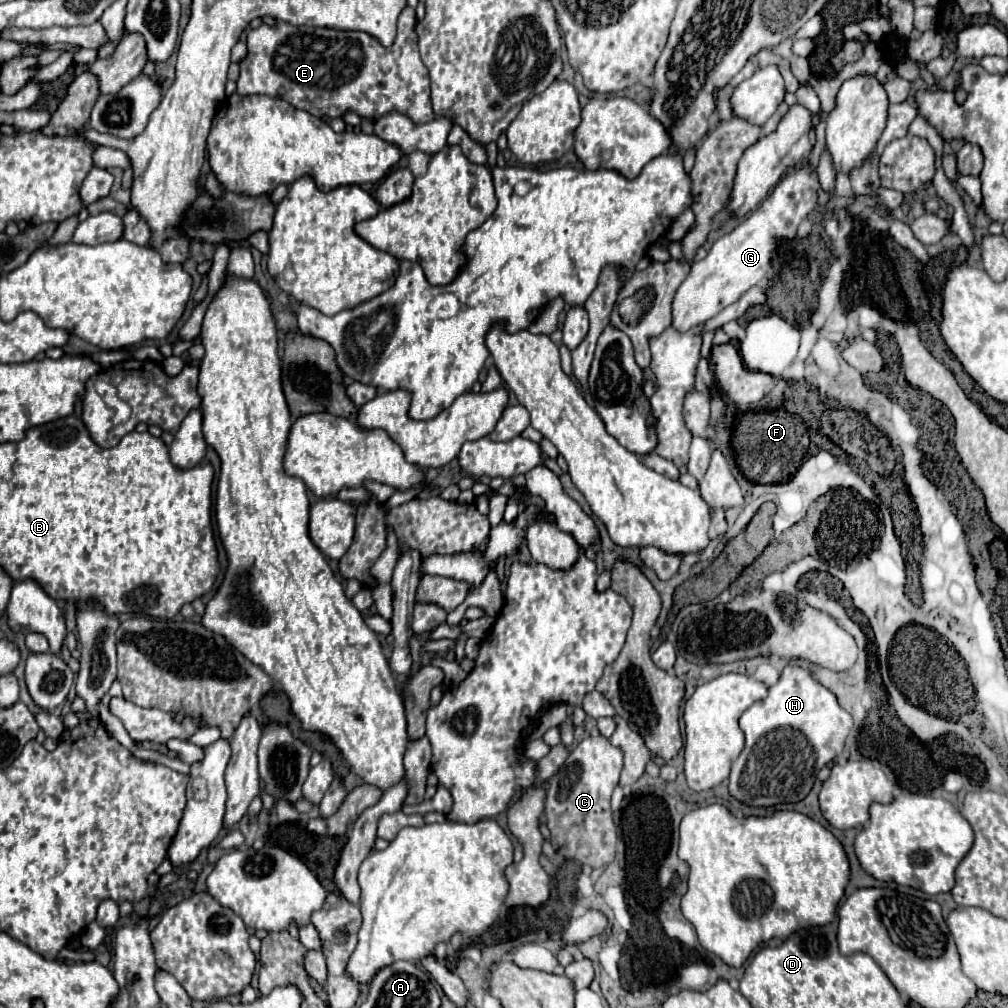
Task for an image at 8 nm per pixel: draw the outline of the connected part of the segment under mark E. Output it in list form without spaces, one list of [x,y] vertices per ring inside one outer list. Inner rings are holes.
[[[405,6],[399,24],[395,42],[385,48],[371,34],[357,30],[333,30],[333,28],[315,28],[315,26],[291,26],[287,22],[277,22],[275,26],[261,24],[257,30],[247,34],[247,54],[239,62],[241,72],[237,80],[237,92],[241,96],[249,94],[267,94],[281,96],[291,106],[299,110],[309,110],[313,116],[343,116],[347,110],[357,112],[361,118],[375,122],[377,118],[399,112],[409,116],[415,124],[425,124],[435,118],[431,100],[429,100],[429,74],[419,58],[417,32],[415,32],[415,8]]]

